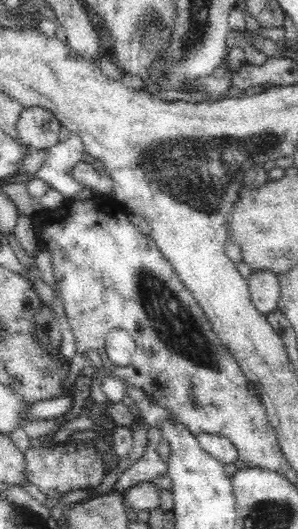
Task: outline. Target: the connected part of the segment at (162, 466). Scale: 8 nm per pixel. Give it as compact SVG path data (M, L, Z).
M132 406L130 412L136 421L142 421L145 424L145 428L148 432L148 444L142 457L136 460L133 465L130 465L128 469L120 475L113 490L106 494L111 492L121 493L129 489L129 487L135 487L136 485L145 483L145 481L153 481L158 475L168 475L167 464L156 451L158 444L163 439L161 432L159 432L157 427L150 426L143 421L139 406Z

